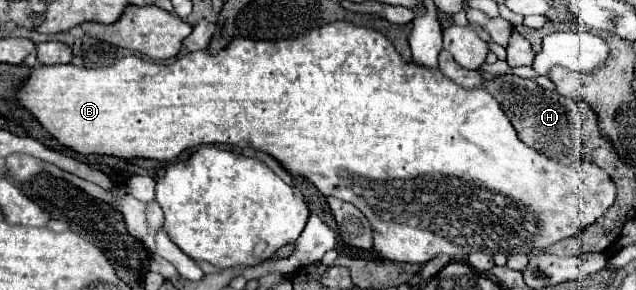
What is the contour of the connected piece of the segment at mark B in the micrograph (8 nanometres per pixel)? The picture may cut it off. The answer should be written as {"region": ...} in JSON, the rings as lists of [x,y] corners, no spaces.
{"region":[[[332,22],[328,26],[310,30],[304,36],[294,40],[278,40],[278,42],[264,42],[264,40],[250,40],[240,38],[232,40],[224,50],[216,56],[204,52],[188,52],[182,58],[170,64],[156,64],[142,60],[138,56],[124,56],[118,64],[108,68],[78,68],[74,64],[60,64],[60,66],[34,66],[30,68],[28,82],[16,90],[16,100],[22,108],[26,108],[46,130],[54,136],[62,146],[76,150],[78,154],[106,154],[120,160],[132,158],[150,158],[150,160],[174,160],[180,152],[188,148],[208,146],[208,144],[230,144],[230,146],[248,146],[252,144],[256,150],[262,150],[276,158],[292,176],[302,176],[312,182],[324,196],[336,196],[354,204],[370,222],[374,250],[392,262],[410,262],[410,264],[426,264],[430,258],[438,254],[472,254],[472,250],[484,250],[484,254],[530,254],[532,250],[544,250],[558,240],[570,238],[578,234],[584,226],[592,224],[600,218],[616,200],[616,186],[610,176],[588,160],[578,160],[574,164],[560,164],[550,160],[536,150],[528,148],[520,142],[518,134],[514,132],[512,124],[508,122],[506,114],[502,112],[500,104],[486,92],[486,88],[466,90],[452,80],[444,78],[440,70],[432,70],[420,64],[404,62],[394,46],[386,40],[384,34],[356,26],[350,22]]]}

